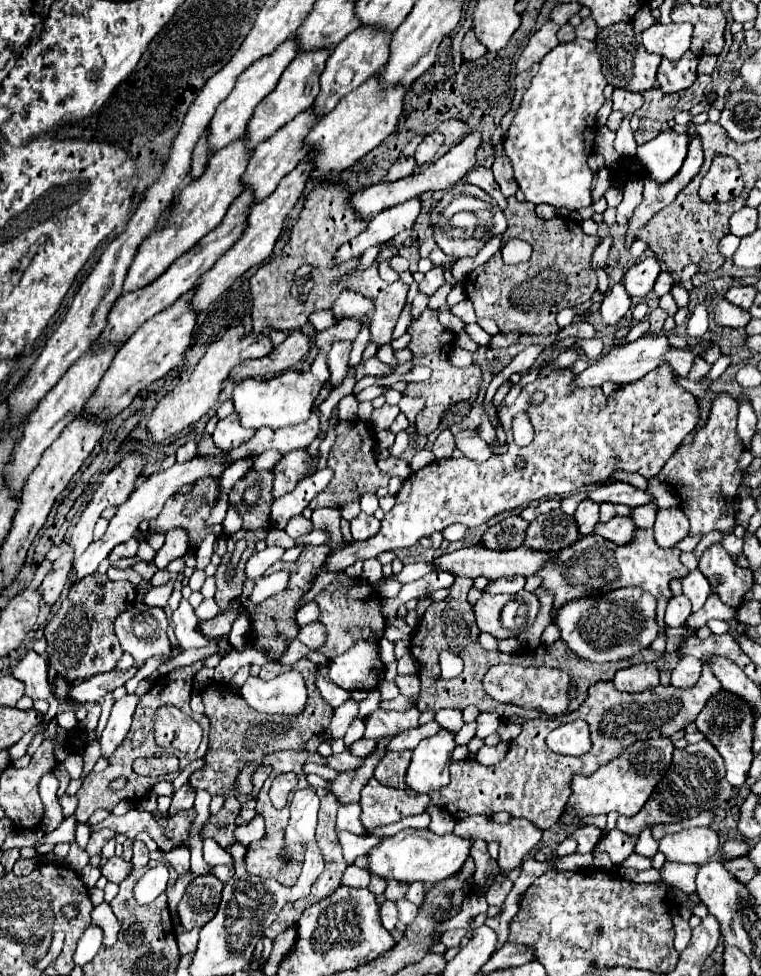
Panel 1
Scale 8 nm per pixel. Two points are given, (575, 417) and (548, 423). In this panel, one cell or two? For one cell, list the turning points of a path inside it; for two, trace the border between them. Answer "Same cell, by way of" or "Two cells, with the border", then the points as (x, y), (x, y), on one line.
Same cell, by way of (571, 419)

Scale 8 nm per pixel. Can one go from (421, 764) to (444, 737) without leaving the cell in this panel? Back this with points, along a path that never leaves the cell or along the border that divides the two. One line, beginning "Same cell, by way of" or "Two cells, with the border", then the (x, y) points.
Same cell, by way of (420, 763)

